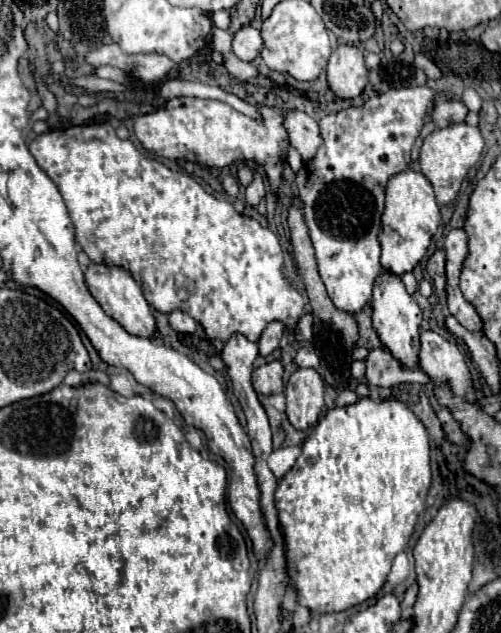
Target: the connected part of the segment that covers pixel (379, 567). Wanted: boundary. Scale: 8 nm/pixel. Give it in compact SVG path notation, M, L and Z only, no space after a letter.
M365 397L365 399L359 399L355 405L329 409L319 419L319 423L315 427L315 433L311 433L303 441L301 455L297 457L291 471L279 479L279 485L277 485L277 491L275 491L277 517L279 517L279 525L283 527L283 533L285 533L287 573L289 573L291 587L297 593L297 603L307 607L313 613L337 613L337 611L345 611L353 605L359 605L359 603L375 597L379 593L379 589L383 587L389 571L391 571L391 563L393 563L395 555L401 553L407 547L409 537L413 533L413 527L417 523L417 517L425 511L425 497L427 497L429 485L431 485L429 435L427 435L427 429L423 427L423 423L413 415L413 411L405 403L401 403L397 399L375 401L375 399Z

